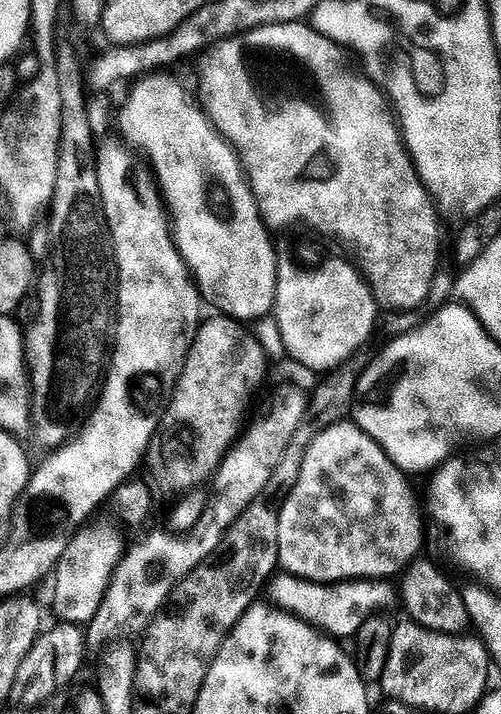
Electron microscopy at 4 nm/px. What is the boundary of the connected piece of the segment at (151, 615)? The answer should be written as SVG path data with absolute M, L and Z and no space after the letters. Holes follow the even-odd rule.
M193 521L190 534L174 536L164 530L150 533L144 540L134 545L123 555L108 590L103 598L101 608L92 619L86 637L89 645L104 646L109 640L121 641L124 636L143 635L163 613L163 606L169 601L171 592L202 563L207 563L216 550L221 549L221 538L204 538L202 526ZM162 567L163 580L148 586L148 574L154 568Z

